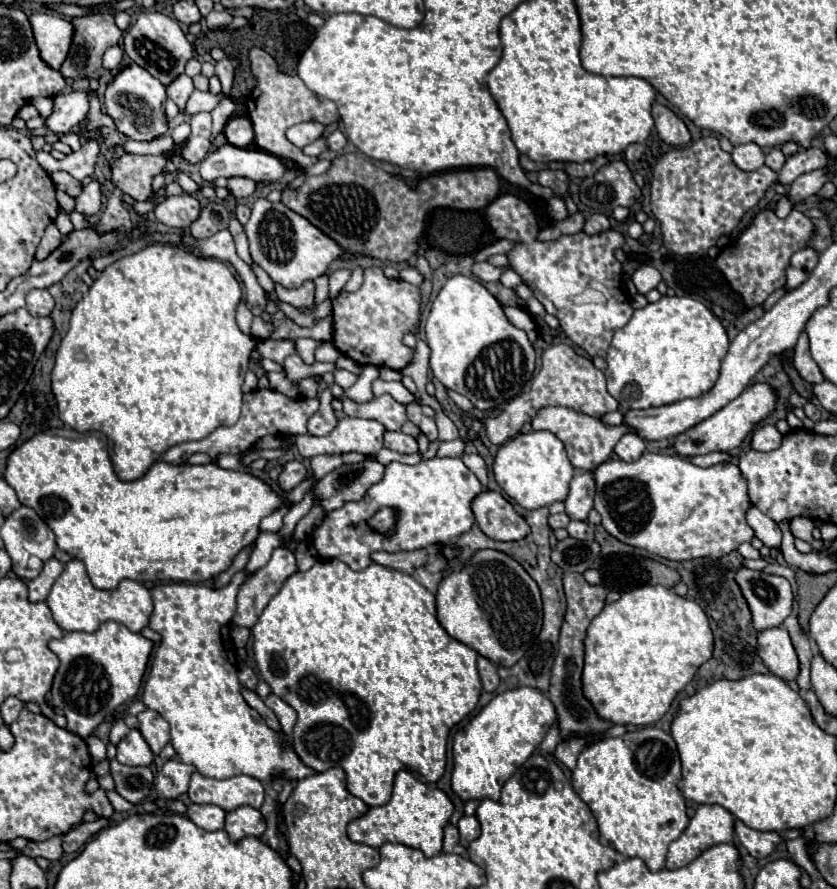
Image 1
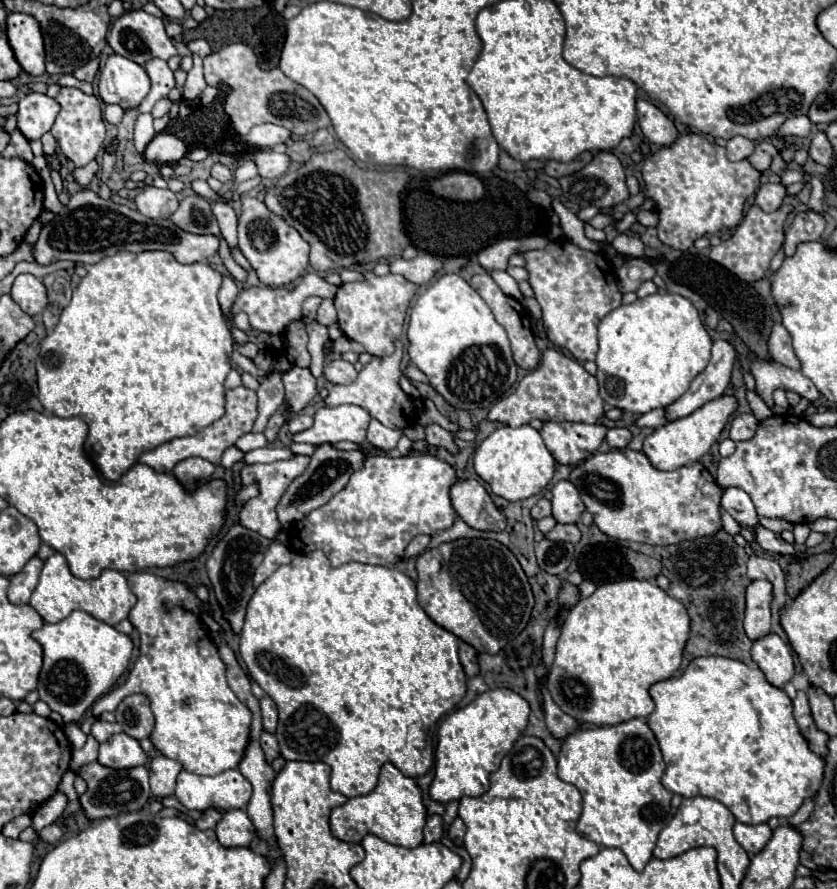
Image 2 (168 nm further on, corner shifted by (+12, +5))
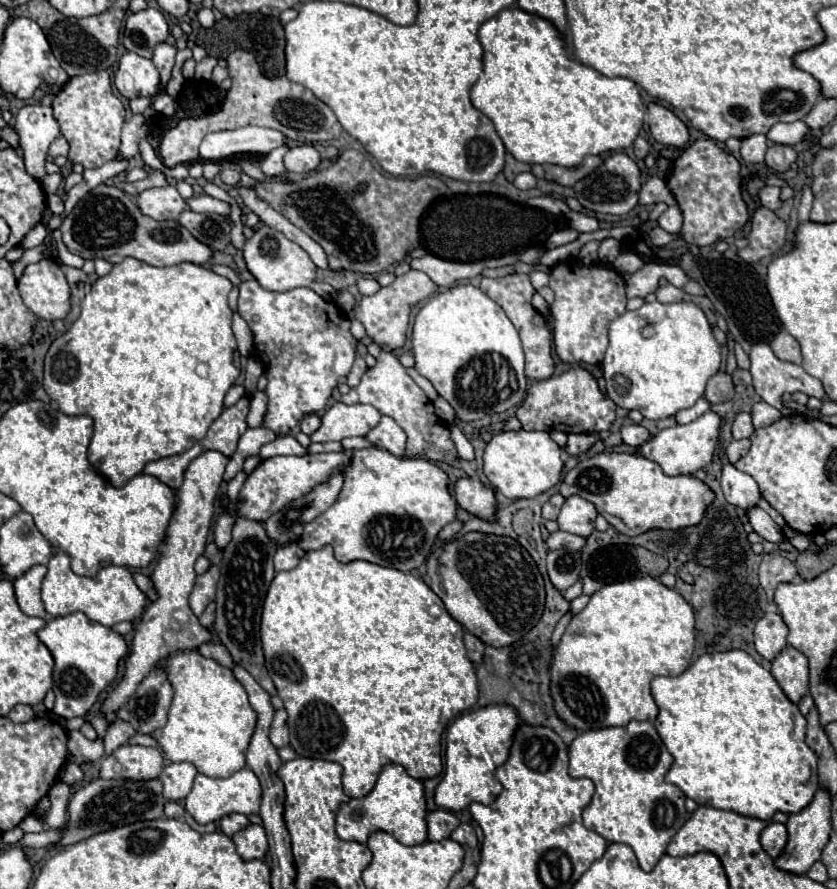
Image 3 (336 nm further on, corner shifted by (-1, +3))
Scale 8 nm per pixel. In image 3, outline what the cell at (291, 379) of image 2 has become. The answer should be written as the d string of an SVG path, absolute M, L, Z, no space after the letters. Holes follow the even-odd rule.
M255 279L243 281L239 285L237 311L253 331L255 355L261 357L261 363L265 365L263 375L267 377L267 389L265 389L267 413L261 425L271 429L275 435L291 435L297 429L299 425L297 421L301 421L303 415L325 409L332 391L338 385L339 377L351 371L353 359L357 355L357 339L349 331L351 321L343 315L341 309L335 307L333 301L325 301L309 287L297 287L285 293L273 293L273 291L265 291Z

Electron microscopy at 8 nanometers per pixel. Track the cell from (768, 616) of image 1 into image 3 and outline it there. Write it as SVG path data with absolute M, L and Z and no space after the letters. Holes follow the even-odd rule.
M767 613L757 621L755 649L763 659L773 661L777 653L781 653L787 647L785 639L787 639L787 625L777 613Z

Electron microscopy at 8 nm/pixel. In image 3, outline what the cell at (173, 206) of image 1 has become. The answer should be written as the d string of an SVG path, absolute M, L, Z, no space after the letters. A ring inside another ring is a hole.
M171 185L145 189L143 193L137 195L137 205L141 213L153 217L155 221L165 221L165 219L175 221L187 209L179 191Z

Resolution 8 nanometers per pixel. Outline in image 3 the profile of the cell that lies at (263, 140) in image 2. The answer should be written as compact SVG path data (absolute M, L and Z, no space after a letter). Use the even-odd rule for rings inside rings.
M241 127L233 131L209 133L199 145L199 157L203 161L225 161L241 153L267 155L285 143L285 135L265 127Z

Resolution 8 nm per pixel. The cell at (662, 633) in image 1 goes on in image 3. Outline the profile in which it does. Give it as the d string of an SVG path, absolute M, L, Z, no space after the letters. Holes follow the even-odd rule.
M637 577L621 583L603 585L591 595L587 607L577 613L567 625L561 641L553 649L549 665L553 707L561 721L577 731L627 725L629 721L657 719L657 705L651 697L651 679L657 675L681 675L693 657L695 649L695 617L691 605L659 579Z

